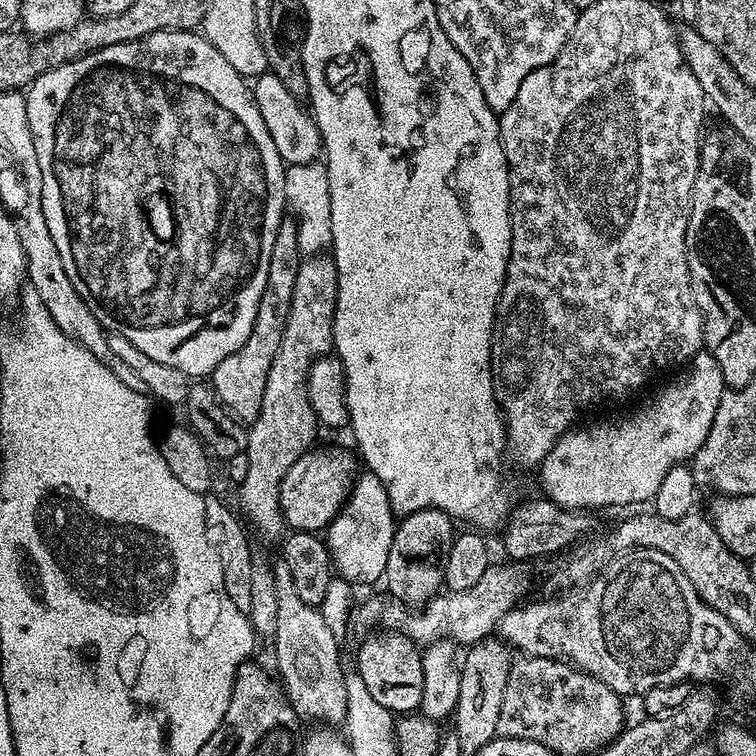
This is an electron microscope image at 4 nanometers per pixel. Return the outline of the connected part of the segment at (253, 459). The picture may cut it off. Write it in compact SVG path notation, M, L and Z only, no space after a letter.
M328 254L309 255L300 263L300 269L296 271L296 281L294 282L294 298L290 304L290 314L286 318L286 326L282 334L282 342L278 346L278 354L274 354L274 362L270 366L270 374L266 374L266 390L262 390L262 410L258 414L256 420L251 421L248 428L248 454L250 458L250 466L247 470L247 477L244 482L238 485L240 492L240 504L244 507L244 512L248 515L247 523L257 528L262 535L268 540L279 541L285 535L286 525L284 523L284 515L282 514L282 506L280 505L280 487L282 486L282 478L286 478L286 470L290 470L290 466L294 466L294 462L298 462L298 458L302 458L302 454L309 451L317 443L316 428L318 429L318 421L314 410L308 401L308 391L306 390L306 382L308 381L308 371L310 366L318 358L329 355L333 351L332 347L332 323L334 322L334 310L336 309L336 299L338 298L338 278L336 277L336 261Z

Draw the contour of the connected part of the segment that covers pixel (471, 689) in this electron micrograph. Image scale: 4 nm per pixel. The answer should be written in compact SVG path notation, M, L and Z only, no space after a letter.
M485 638L478 644L471 645L463 653L462 663L460 664L461 690L458 693L458 702L454 711L456 727L454 733L460 743L460 748L464 754L474 754L478 750L485 748L491 740L497 739L498 713L502 711L502 694L506 694L506 678L510 678L514 652L503 639Z

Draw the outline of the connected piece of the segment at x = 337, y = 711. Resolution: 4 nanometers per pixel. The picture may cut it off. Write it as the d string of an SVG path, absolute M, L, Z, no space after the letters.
M283 562L274 568L276 589L278 590L278 630L274 637L276 643L276 668L285 696L292 704L301 721L313 720L316 726L340 726L346 718L345 667L340 666L341 641L326 626L319 608L306 606L294 590L290 570Z

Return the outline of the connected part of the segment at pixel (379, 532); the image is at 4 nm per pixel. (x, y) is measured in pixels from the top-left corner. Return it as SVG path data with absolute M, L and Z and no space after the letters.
M371 470L357 475L347 504L326 529L328 552L332 555L332 566L338 576L353 586L383 581L397 523L398 516L390 506L388 491L382 486L380 477Z

